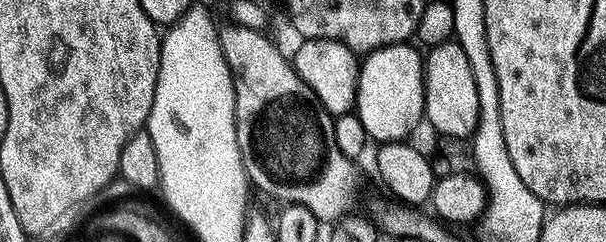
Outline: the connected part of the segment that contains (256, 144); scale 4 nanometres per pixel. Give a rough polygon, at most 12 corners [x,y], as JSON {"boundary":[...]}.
{"boundary":[[219,26],[246,178],[319,221],[355,210],[335,116],[268,34]]}

